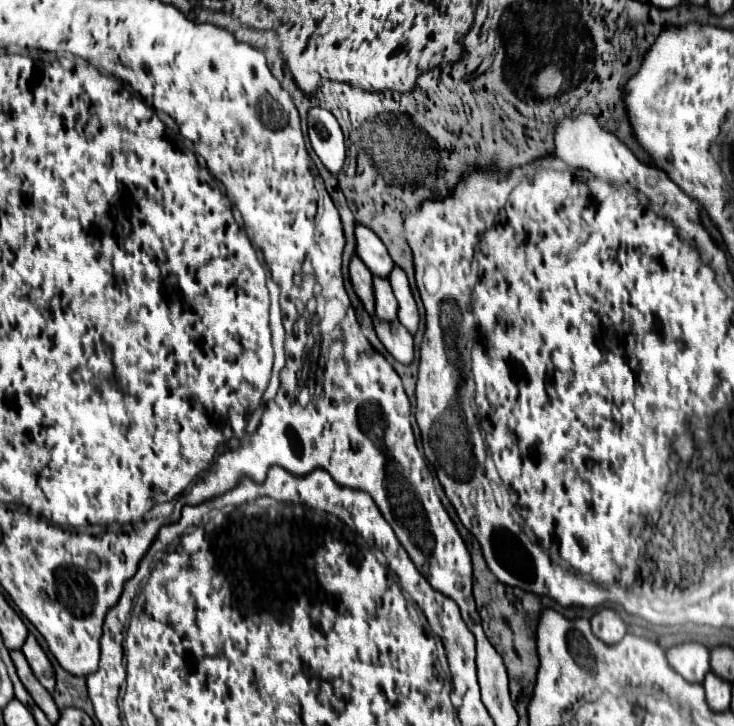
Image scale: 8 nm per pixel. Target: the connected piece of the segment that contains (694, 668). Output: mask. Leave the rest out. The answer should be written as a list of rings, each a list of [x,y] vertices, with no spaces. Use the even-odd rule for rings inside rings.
[[[698,642],[674,646],[666,652],[666,660],[674,672],[688,682],[702,682],[710,670],[710,652]]]

